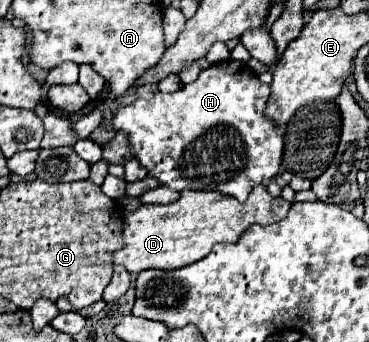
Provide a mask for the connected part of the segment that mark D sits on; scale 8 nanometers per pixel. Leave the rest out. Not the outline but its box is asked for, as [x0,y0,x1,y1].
[114,185,292,273]

